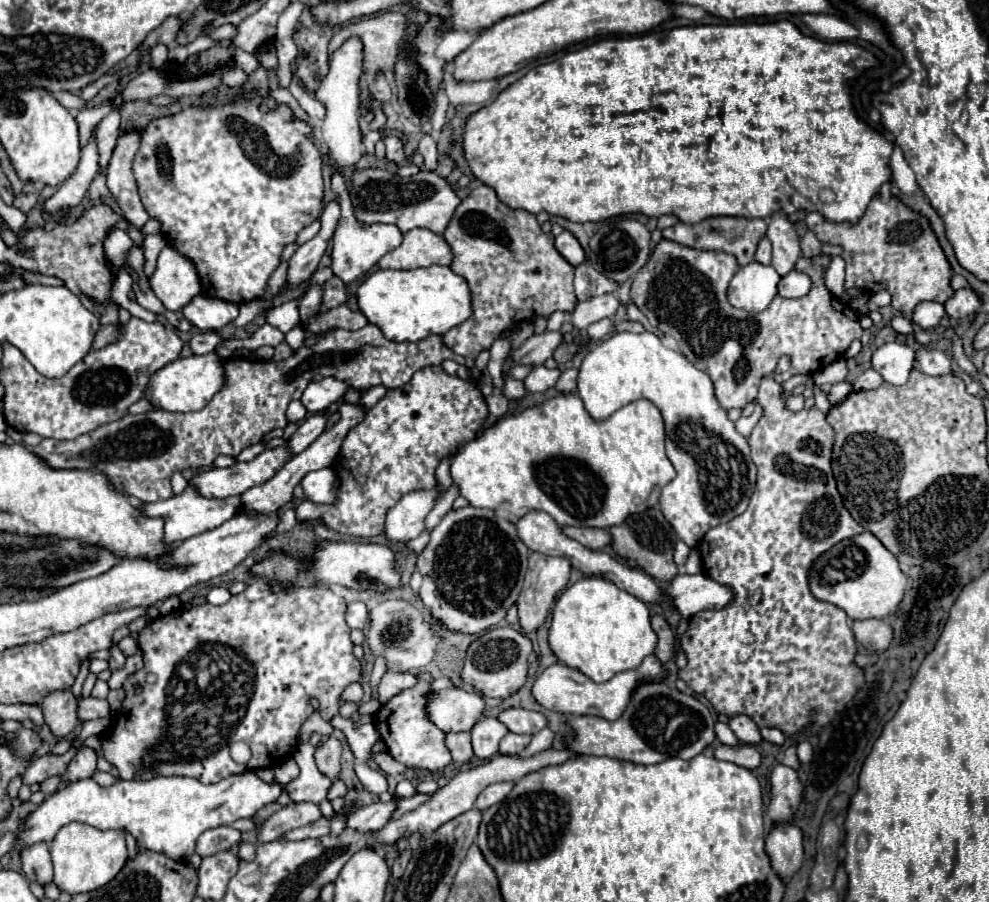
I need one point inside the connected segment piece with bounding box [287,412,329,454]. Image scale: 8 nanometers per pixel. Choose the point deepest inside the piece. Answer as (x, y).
(309, 431)

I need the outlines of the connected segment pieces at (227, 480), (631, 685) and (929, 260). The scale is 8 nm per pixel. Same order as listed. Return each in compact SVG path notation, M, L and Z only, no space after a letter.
M287 446L267 448L251 462L237 462L231 468L213 468L201 472L191 480L191 484L205 498L227 498L243 494L257 484L265 484L265 480L269 480L289 458L291 452Z
M653 654L647 656L639 668L621 672L621 674L613 676L609 682L601 682L601 684L593 682L591 678L587 678L583 672L579 672L575 668L569 668L563 664L553 664L537 678L537 682L533 686L533 696L541 706L545 706L547 710L553 710L553 712L575 714L575 716L591 714L591 716L601 716L605 720L617 720L625 712L631 696L635 694L635 690L641 684L665 682L665 678L667 678L667 670Z
M891 196L889 202L873 198L865 216L857 224L827 222L819 212L805 216L807 230L811 230L823 244L841 246L841 258L845 260L845 288L859 288L865 294L887 290L891 294L891 306L905 318L923 300L945 302L953 296L949 280L953 270L941 252L929 222L907 208L901 200Z

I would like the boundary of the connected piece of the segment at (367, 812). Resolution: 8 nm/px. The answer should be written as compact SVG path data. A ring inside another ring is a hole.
M395 798L391 802L385 802L385 804L383 802L377 802L377 804L363 806L353 816L349 816L347 826L349 828L355 828L359 832L375 832L375 830L381 830L391 820L395 808L397 808Z

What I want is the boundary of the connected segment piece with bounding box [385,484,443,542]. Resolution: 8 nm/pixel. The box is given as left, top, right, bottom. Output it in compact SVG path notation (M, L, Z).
M439 484L427 492L405 494L391 510L385 522L385 536L389 542L407 542L425 530L425 516L443 496Z

